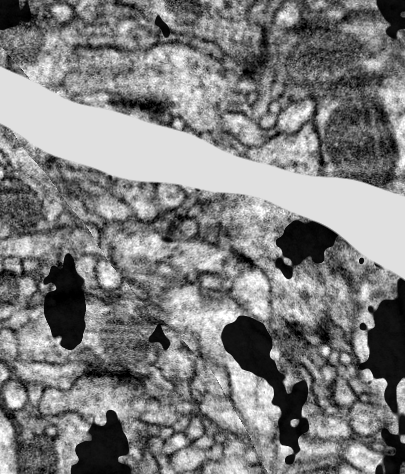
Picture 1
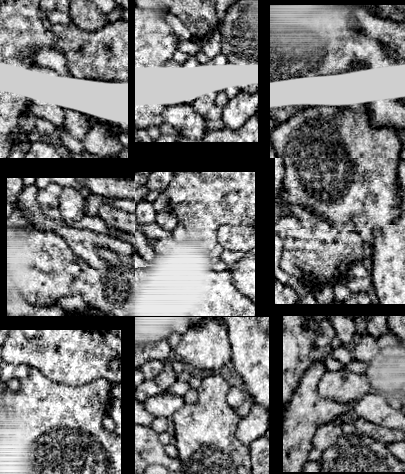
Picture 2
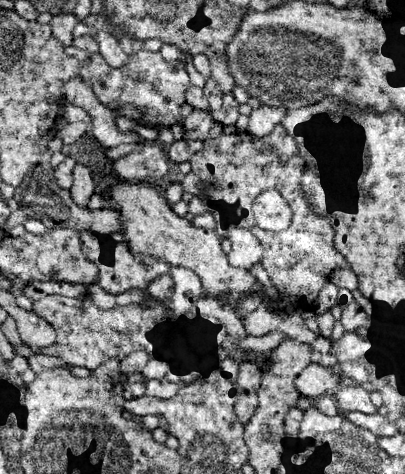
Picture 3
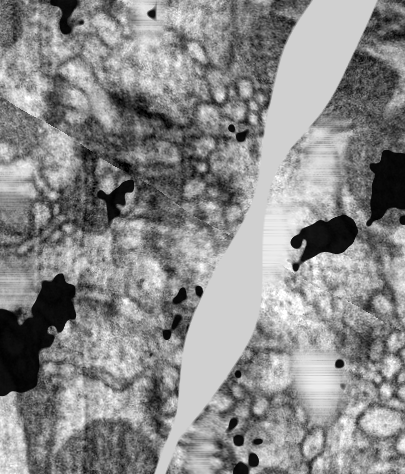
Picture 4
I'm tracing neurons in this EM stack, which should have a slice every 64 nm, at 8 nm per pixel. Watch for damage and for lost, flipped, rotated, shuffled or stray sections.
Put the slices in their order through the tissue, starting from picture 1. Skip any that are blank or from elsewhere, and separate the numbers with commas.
1, 2, 4, 3

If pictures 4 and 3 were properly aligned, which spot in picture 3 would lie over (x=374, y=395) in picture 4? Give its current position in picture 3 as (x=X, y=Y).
(x=309, y=354)

